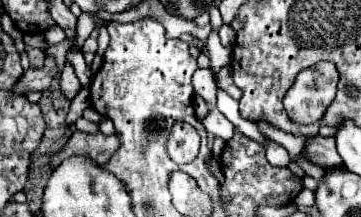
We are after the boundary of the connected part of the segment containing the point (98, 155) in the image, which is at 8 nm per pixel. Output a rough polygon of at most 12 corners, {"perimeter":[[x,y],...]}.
{"perimeter":[[75,131],[49,161],[83,155],[101,165],[119,147],[117,135]]}

